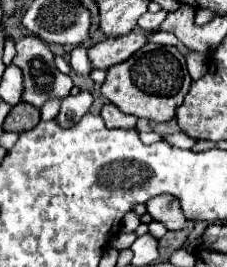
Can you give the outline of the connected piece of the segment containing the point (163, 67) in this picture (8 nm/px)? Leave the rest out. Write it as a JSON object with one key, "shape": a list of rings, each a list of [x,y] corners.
{"shape":[[[147,43],[137,53],[133,53],[131,59],[107,71],[107,79],[101,87],[101,93],[127,115],[153,121],[171,121],[175,117],[177,107],[183,103],[191,81],[193,79],[189,77],[185,57],[177,51],[177,47]]]}

